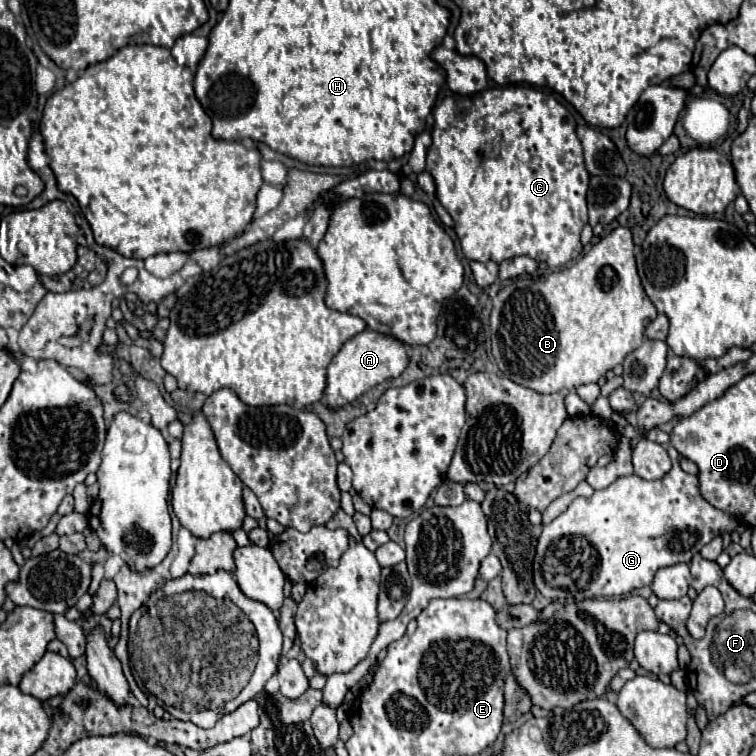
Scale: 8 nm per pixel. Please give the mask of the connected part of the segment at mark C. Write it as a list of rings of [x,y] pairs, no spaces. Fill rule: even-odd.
[[[505,86],[505,88],[489,88],[471,96],[449,96],[439,106],[433,108],[433,130],[431,130],[431,146],[427,150],[427,168],[425,168],[433,180],[435,180],[435,194],[437,200],[443,204],[443,208],[453,216],[455,220],[455,232],[461,242],[461,250],[465,258],[477,260],[477,262],[503,262],[515,256],[529,256],[535,262],[545,262],[551,268],[565,266],[567,262],[575,260],[583,246],[579,242],[579,234],[587,220],[587,184],[589,184],[589,172],[583,164],[583,148],[575,134],[575,118],[567,112],[563,104],[559,104],[551,94],[543,94],[531,86]]]

